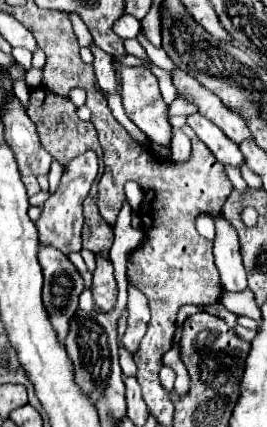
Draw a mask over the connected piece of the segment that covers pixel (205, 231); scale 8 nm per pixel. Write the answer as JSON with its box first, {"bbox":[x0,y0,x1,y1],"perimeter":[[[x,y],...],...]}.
{"bbox":[196,213,216,241],"perimeter":[[[201,213],[196,218],[196,229],[200,235],[206,239],[213,241],[216,236],[215,224],[212,217],[205,213]]]}

